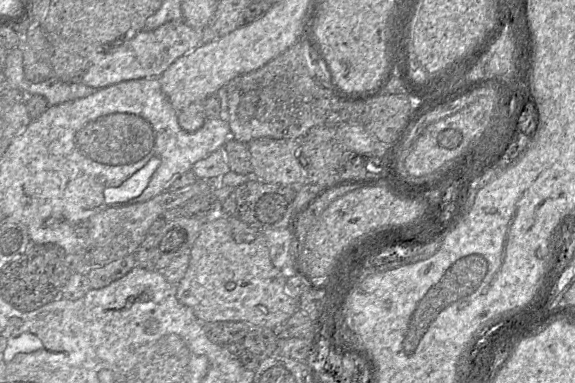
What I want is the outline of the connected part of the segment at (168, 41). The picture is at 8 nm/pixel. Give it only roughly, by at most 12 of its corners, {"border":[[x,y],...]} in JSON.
{"border":[[169,21],[93,63],[80,82],[101,89],[158,78],[200,44]]}

